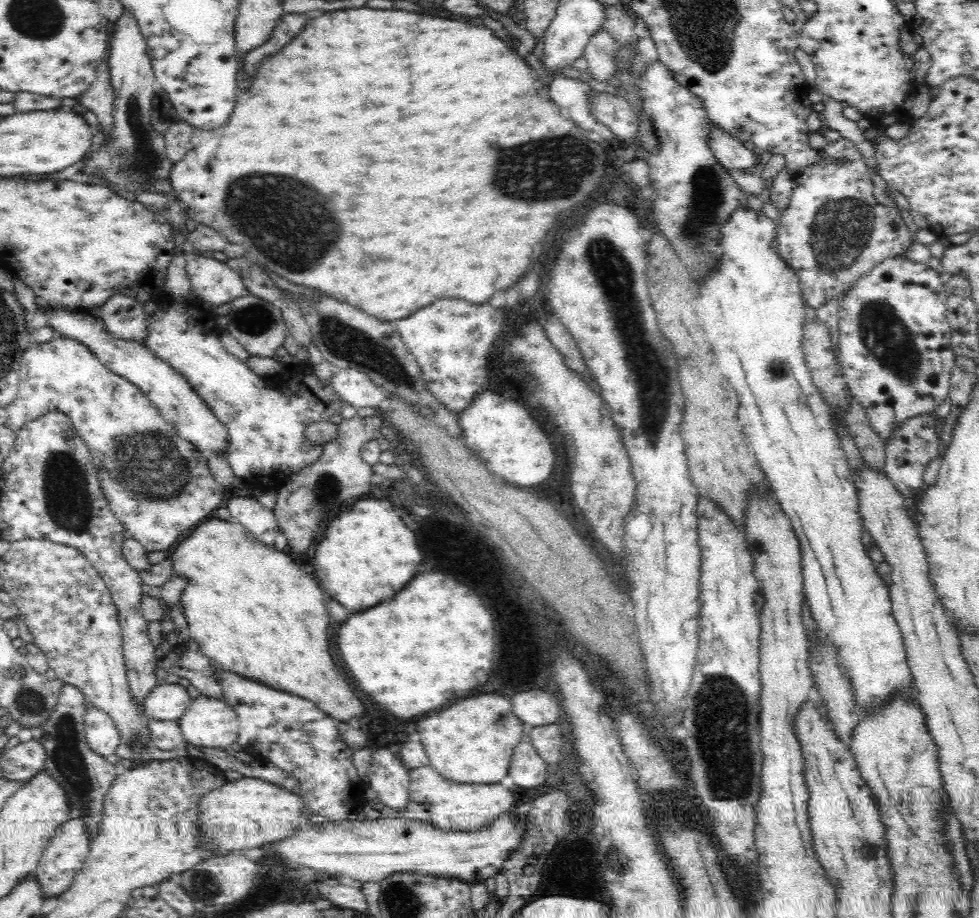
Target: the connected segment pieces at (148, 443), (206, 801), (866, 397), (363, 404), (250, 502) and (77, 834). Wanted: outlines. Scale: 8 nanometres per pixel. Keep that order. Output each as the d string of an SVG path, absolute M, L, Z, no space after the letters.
M54 334L49 341L43 343L35 343L32 341L22 355L18 382L16 398L5 407L8 415L5 426L10 428L12 432L18 432L26 422L36 420L36 418L44 416L50 410L59 410L62 414L65 414L71 420L72 426L76 429L78 436L83 438L88 451L93 457L93 464L98 470L100 485L104 492L104 497L107 498L109 508L112 510L115 518L122 524L124 530L130 532L132 539L140 542L147 553L160 552L160 550L164 551L170 548L172 544L176 545L183 536L187 535L208 518L212 518L212 514L219 508L220 502L224 500L224 496L229 494L229 488L220 486L210 474L207 458L204 458L202 453L192 444L182 440L177 435L175 428L162 418L156 405L147 396L144 396L144 393L137 386L128 382L128 379L122 378L120 375L108 370L108 367L104 366L96 358L96 355L92 354L91 350L81 342L66 338L60 334Z
M242 777L204 794L198 802L202 847L218 854L236 850L258 850L258 846L290 838L303 821L312 818L302 797L259 778Z
M904 255L890 256L884 258L884 262L872 266L872 270L868 270L838 299L838 361L843 379L847 382L850 394L864 407L870 428L885 443L890 441L892 432L902 422L924 413L932 413L949 394L949 378L955 358L951 349L952 332L945 315L944 280L927 263L910 261Z
M335 369L331 387L341 400L346 400L356 410L377 407L387 395L371 378L356 369Z
M229 495L226 507L230 511L231 520L245 526L261 543L273 546L274 538L280 528L275 521L273 511L267 510L254 497L234 497Z
M69 818L60 824L33 873L34 878L40 884L44 900L51 896L60 896L72 884L76 873L81 869L88 856L90 843L86 823L82 819Z

